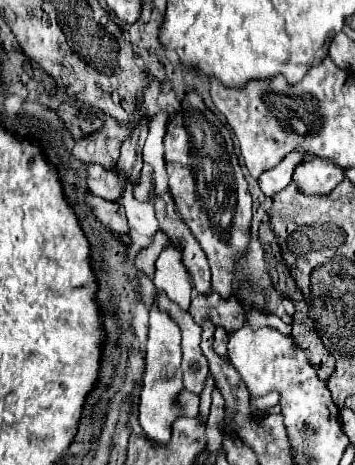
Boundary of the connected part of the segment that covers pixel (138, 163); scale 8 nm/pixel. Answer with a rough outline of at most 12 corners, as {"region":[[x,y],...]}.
{"region":[[143,117],[121,145],[117,169],[131,183],[143,167],[141,149],[149,133]]}

